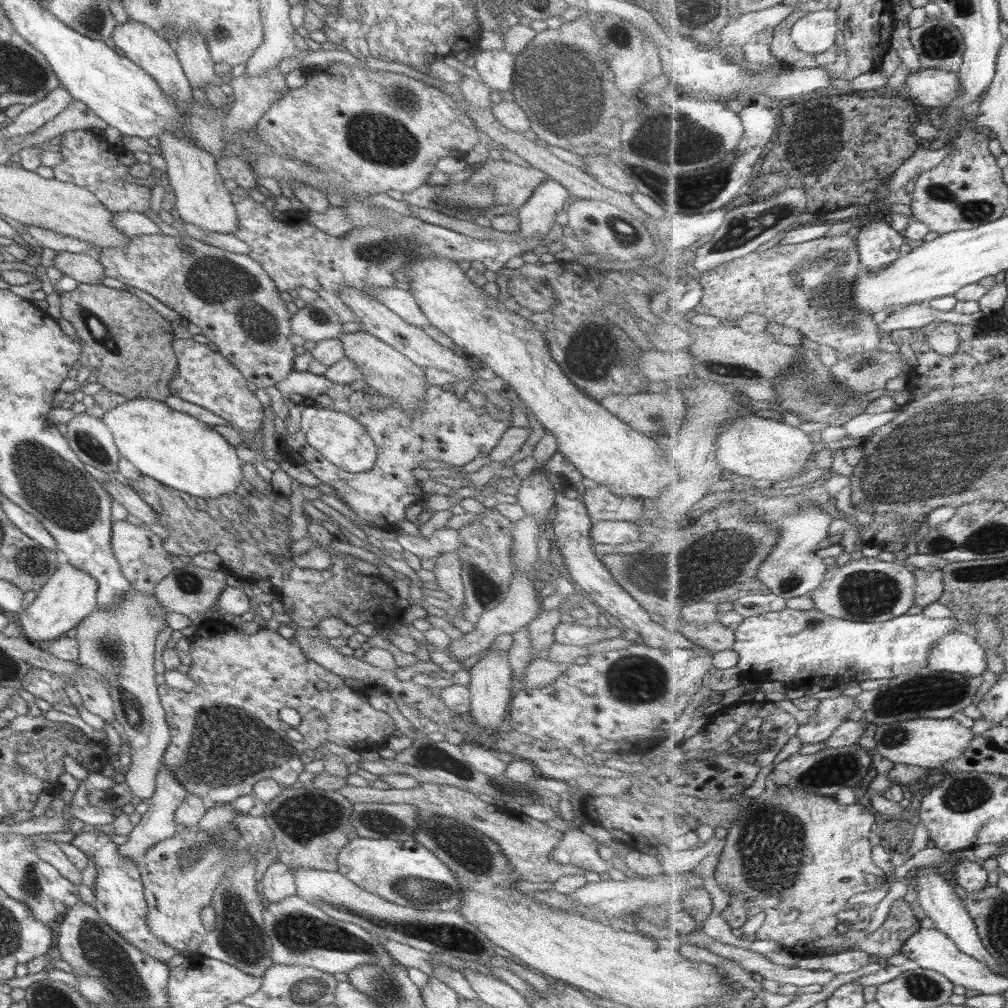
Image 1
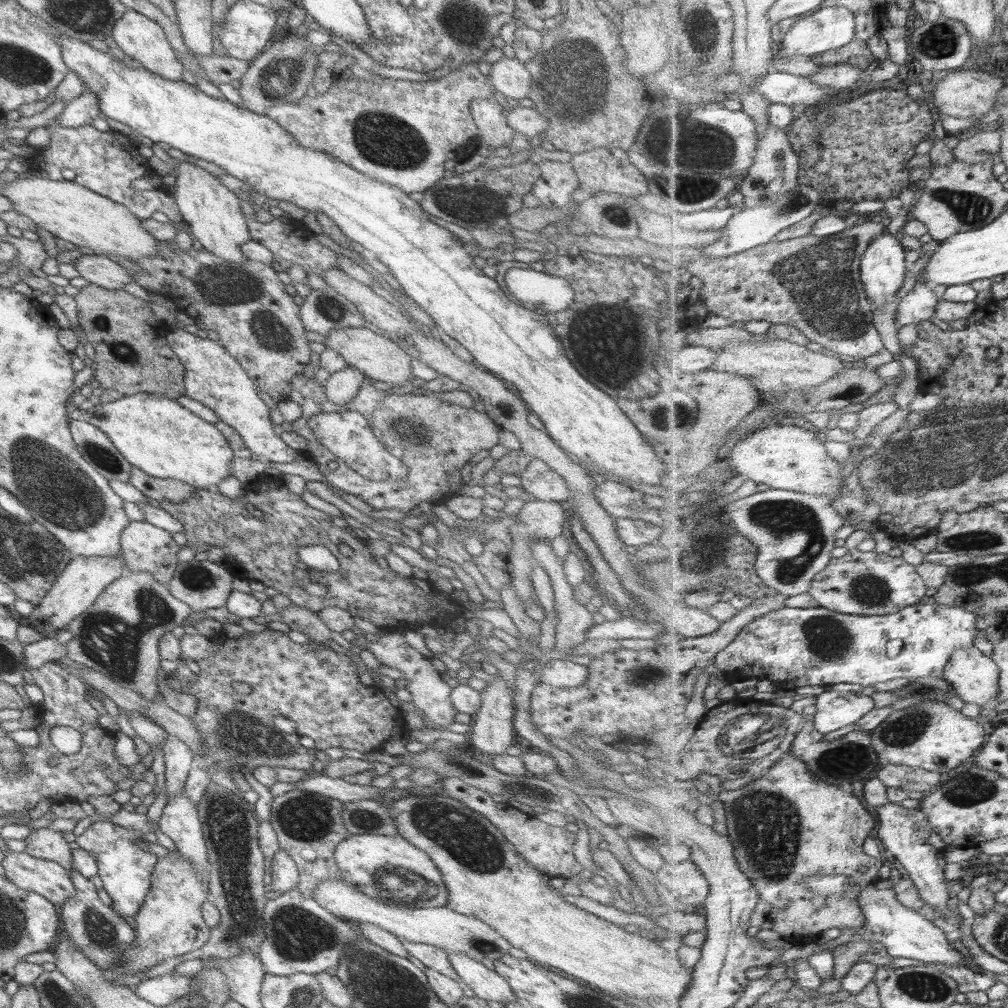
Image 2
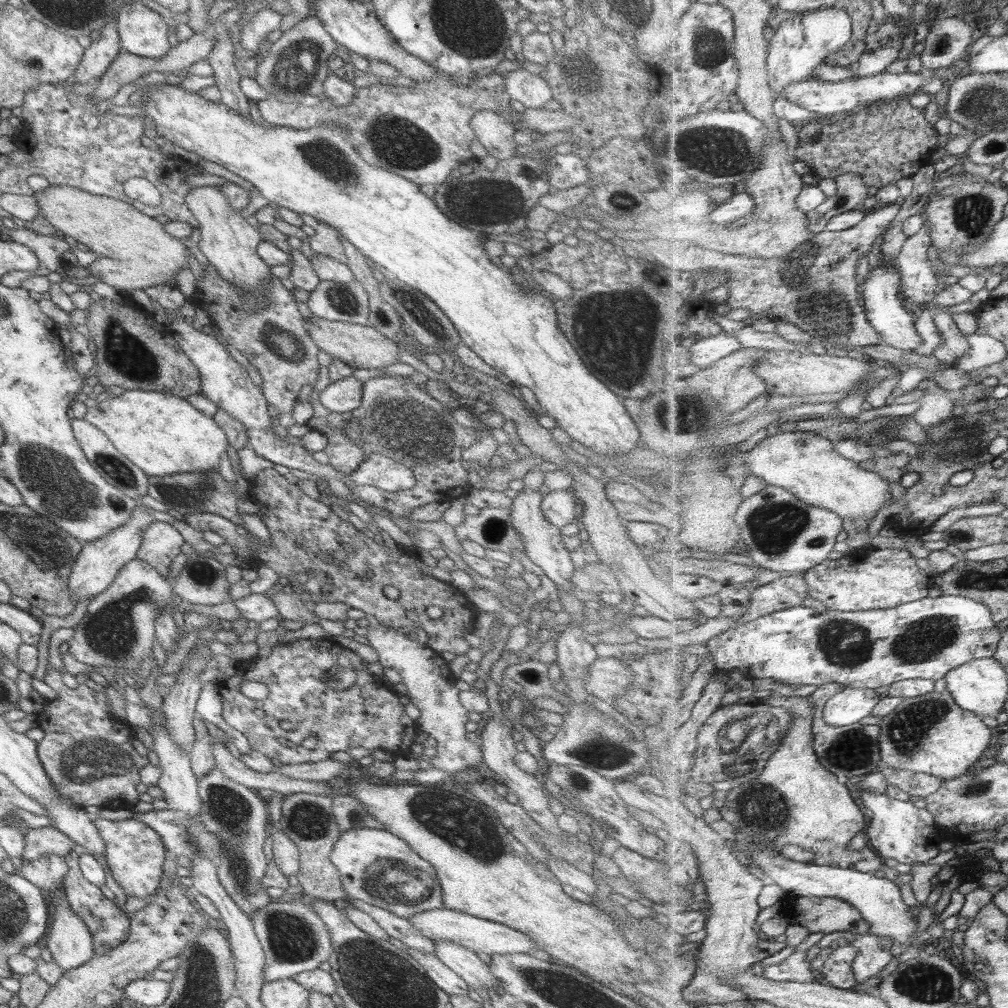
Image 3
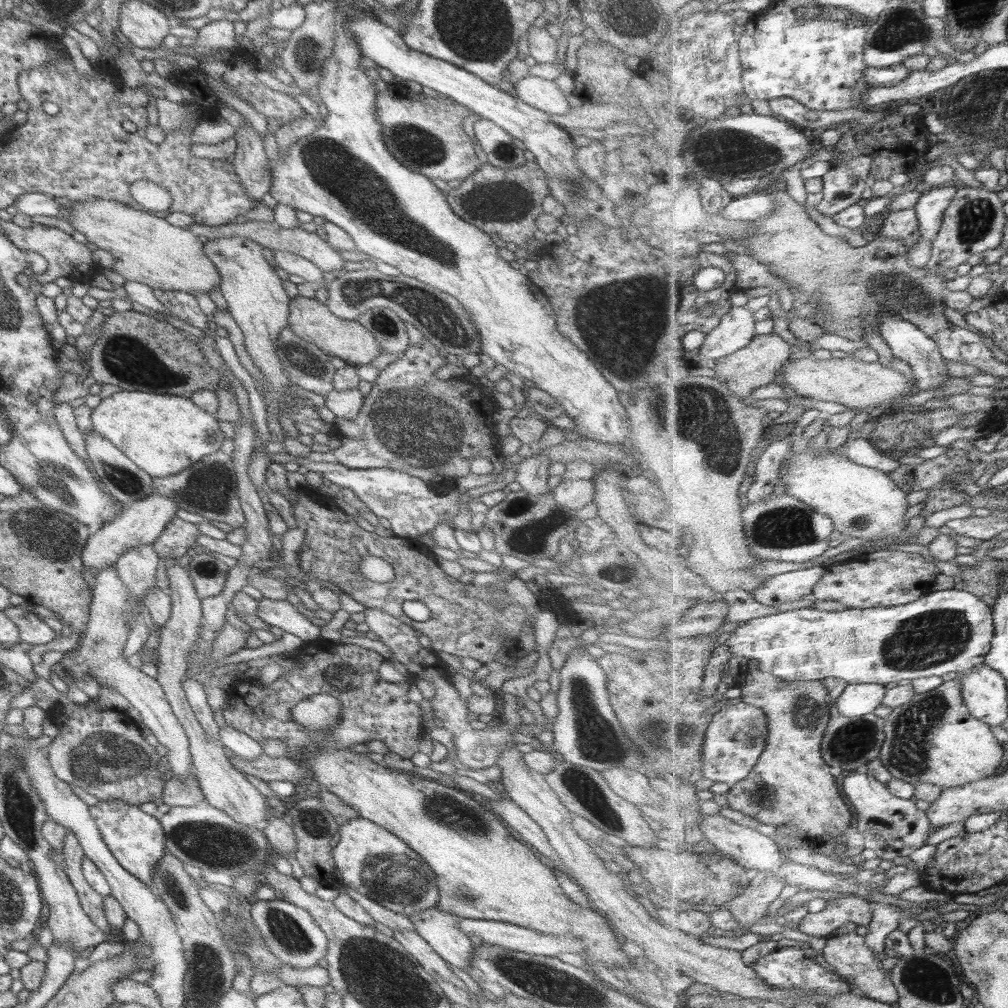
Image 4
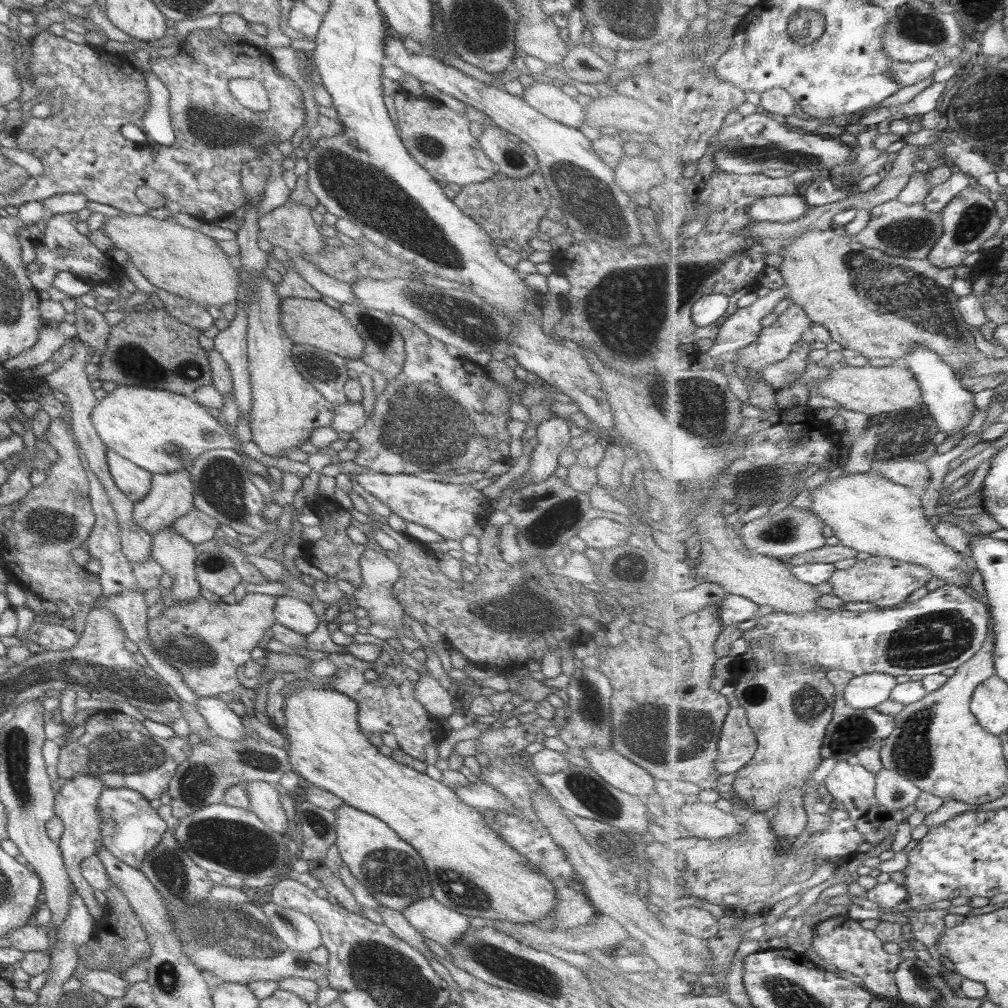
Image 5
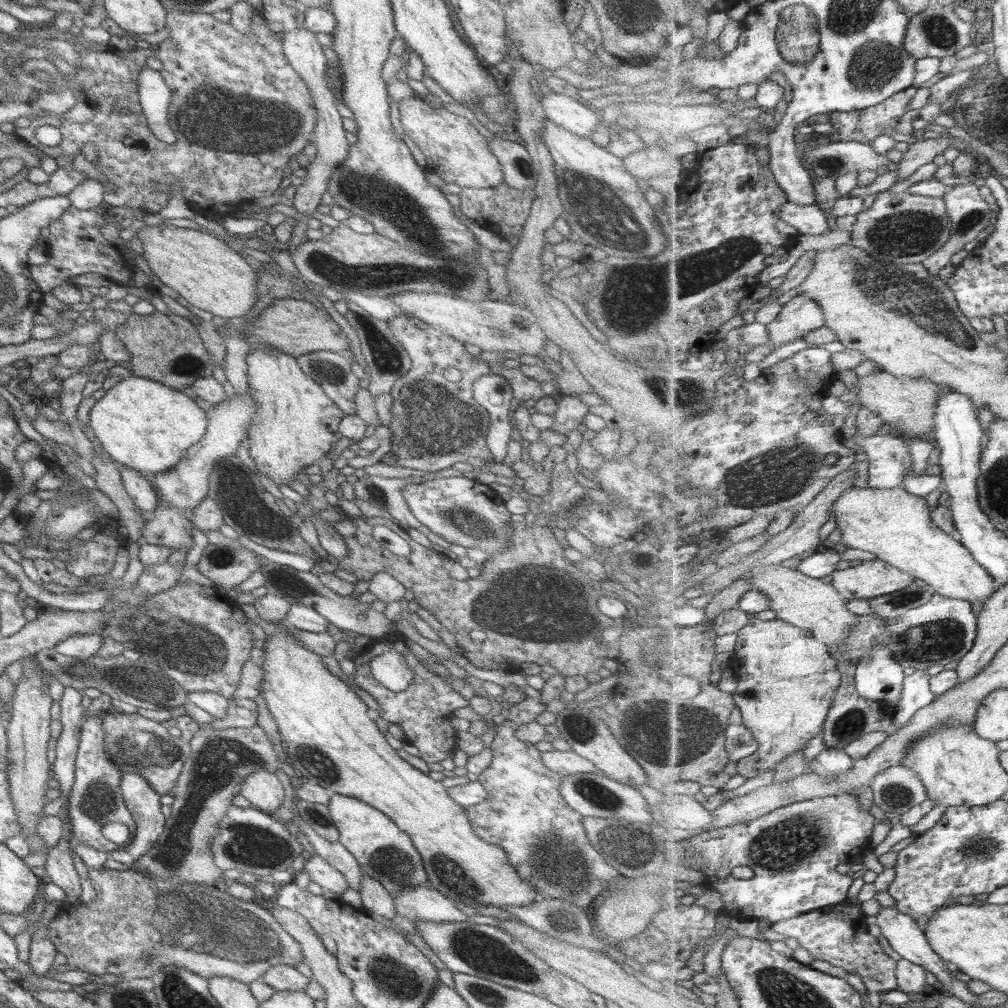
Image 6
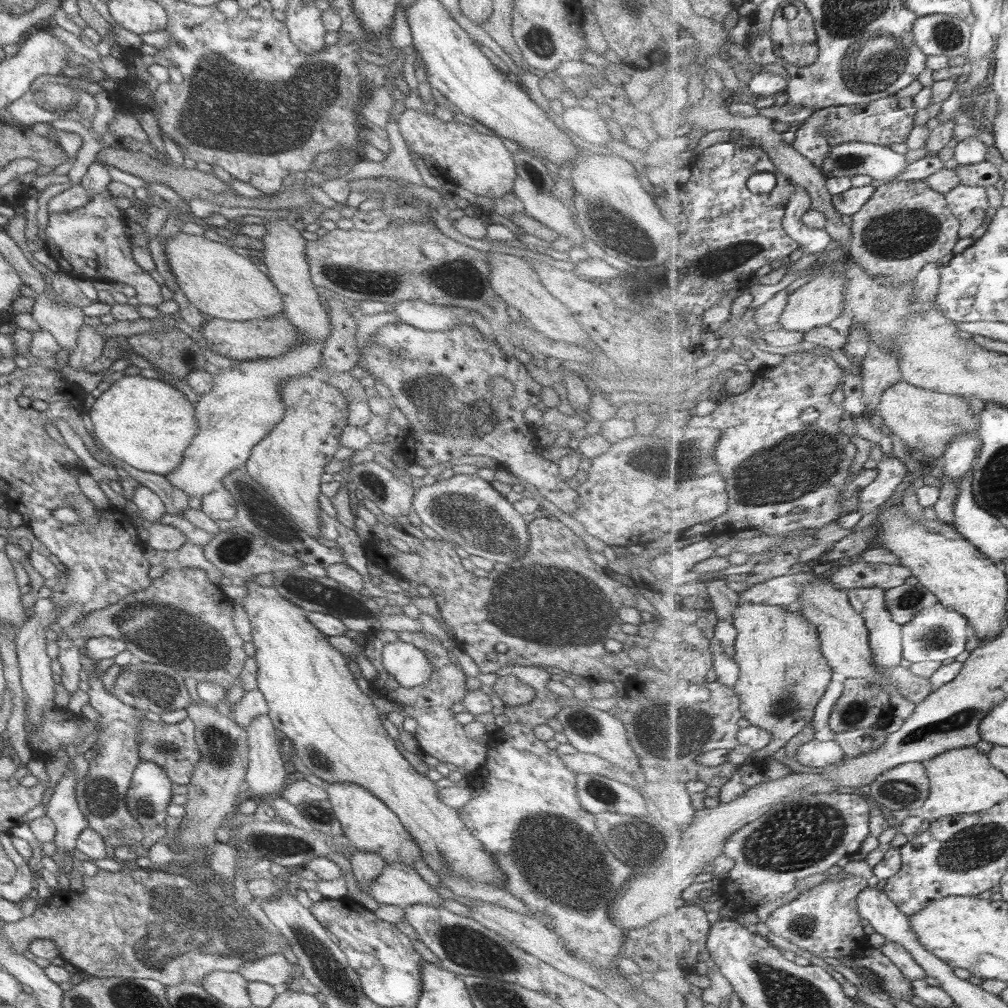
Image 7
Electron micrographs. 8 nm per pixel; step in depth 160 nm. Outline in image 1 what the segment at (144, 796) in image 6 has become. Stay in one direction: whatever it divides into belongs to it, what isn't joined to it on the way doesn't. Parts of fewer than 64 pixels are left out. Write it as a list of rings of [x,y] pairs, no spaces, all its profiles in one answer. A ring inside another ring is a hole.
[[[91,829],[87,832],[77,833],[77,835],[71,836],[69,843],[86,854],[95,867],[96,879],[93,887],[92,907],[97,911],[102,922],[105,922],[106,926],[109,926],[115,934],[119,934],[135,950],[141,950],[155,962],[167,965],[169,959],[177,952],[155,939],[149,933],[149,927],[145,925],[145,915],[148,910],[142,893],[140,874],[134,860],[120,857],[117,845],[109,839],[109,835],[97,830]]]

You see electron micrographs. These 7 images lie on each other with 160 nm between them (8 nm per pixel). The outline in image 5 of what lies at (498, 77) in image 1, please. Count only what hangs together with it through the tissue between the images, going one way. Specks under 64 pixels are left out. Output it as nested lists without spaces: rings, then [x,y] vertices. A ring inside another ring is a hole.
[[[536,82],[523,87],[521,98],[528,104],[527,106],[531,106],[547,119],[571,129],[578,129],[585,119],[584,107],[551,83]]]

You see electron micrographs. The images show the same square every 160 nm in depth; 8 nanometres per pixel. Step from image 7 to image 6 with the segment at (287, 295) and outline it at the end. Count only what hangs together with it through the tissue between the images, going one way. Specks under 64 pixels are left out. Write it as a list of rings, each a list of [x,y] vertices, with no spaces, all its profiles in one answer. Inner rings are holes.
[[[249,388],[242,395],[232,395],[230,399],[223,398],[208,409],[206,413],[206,429],[200,442],[193,444],[182,458],[175,464],[169,472],[158,473],[153,478],[153,488],[155,493],[155,508],[163,506],[173,506],[175,510],[192,510],[207,495],[207,478],[211,473],[211,467],[225,459],[234,456],[239,448],[241,440],[248,436],[248,424],[250,418],[256,412],[256,404],[250,395]]]

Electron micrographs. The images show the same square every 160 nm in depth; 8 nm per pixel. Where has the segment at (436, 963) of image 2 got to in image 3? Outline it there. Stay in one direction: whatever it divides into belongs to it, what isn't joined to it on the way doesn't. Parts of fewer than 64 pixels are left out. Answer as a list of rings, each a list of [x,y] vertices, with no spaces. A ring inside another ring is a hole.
[[[350,899],[346,902],[357,910],[368,914],[374,922],[383,929],[388,938],[398,940],[403,947],[423,952],[427,956],[435,956],[433,951],[433,942],[425,936],[421,936],[417,929],[413,928],[406,918],[401,918],[387,912],[384,908],[373,906],[368,902],[357,899]]]

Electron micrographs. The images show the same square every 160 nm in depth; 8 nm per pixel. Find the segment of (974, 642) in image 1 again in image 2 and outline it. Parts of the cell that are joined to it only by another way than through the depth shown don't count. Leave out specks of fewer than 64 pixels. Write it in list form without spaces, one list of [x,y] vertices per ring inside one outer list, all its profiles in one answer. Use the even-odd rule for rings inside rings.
[[[972,646],[957,651],[949,661],[944,672],[944,679],[952,683],[956,696],[967,704],[976,704],[979,707],[992,707],[1000,693],[1000,666],[991,656],[985,656],[979,648]]]

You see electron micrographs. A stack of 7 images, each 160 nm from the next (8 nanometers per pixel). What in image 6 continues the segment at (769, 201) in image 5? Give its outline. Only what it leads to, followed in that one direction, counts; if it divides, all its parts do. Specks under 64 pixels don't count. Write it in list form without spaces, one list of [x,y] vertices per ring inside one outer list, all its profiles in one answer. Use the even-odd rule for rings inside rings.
[[[786,202],[777,211],[777,216],[802,234],[819,236],[834,228],[832,219],[817,204],[803,206],[795,202]]]

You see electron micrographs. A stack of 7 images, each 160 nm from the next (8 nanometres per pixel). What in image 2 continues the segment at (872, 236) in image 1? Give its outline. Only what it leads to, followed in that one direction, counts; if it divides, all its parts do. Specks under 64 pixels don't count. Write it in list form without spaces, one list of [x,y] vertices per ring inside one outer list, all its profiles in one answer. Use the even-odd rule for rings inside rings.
[[[886,231],[876,236],[861,260],[861,280],[877,308],[895,300],[907,278],[907,248],[901,245],[899,235]]]

